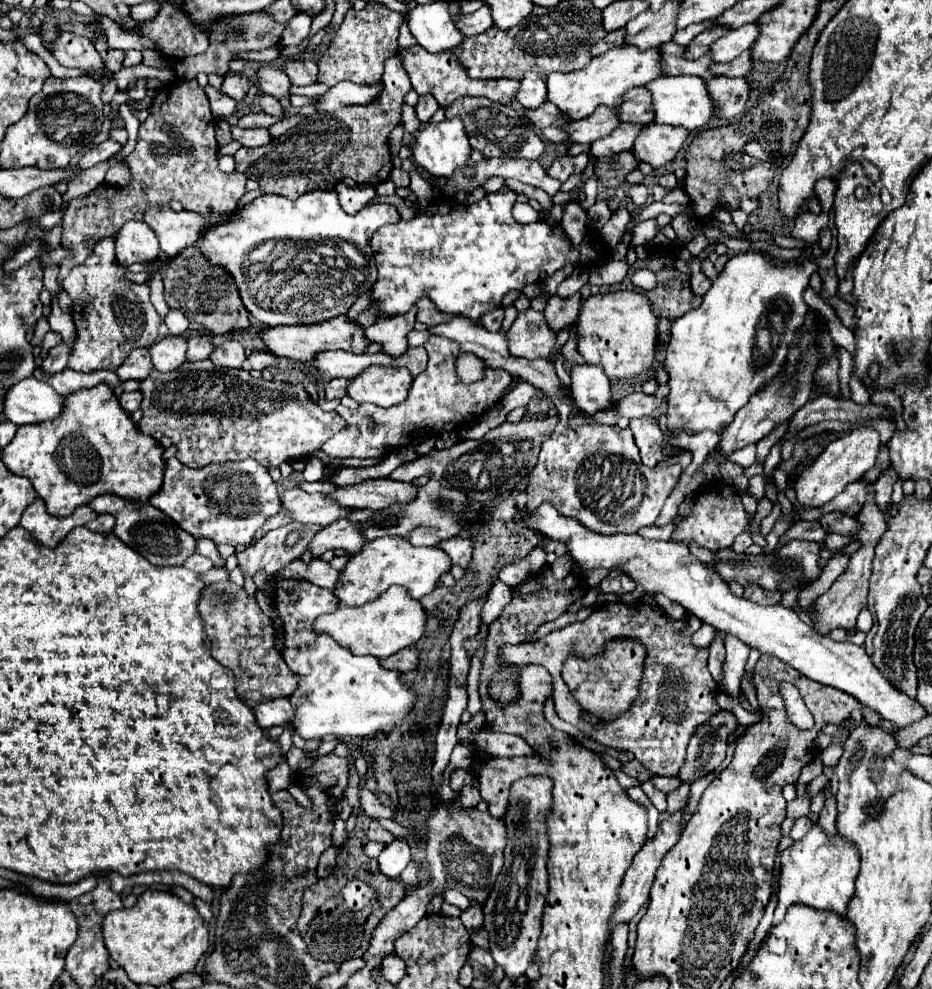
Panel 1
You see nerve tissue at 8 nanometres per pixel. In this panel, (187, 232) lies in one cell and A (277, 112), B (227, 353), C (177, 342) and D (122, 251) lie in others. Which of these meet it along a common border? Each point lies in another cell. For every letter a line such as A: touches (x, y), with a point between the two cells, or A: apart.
A: apart
B: apart
C: apart
D: touches (155, 236)

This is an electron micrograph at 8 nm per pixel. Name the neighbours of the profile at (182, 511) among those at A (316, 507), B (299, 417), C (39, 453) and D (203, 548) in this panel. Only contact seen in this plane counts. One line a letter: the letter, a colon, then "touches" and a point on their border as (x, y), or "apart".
A: touches (281, 501)
B: touches (220, 462)
C: touches (162, 483)
D: touches (209, 538)

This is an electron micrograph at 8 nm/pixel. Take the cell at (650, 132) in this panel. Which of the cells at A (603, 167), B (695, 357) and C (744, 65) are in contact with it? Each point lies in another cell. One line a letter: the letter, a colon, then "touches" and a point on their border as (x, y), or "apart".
A: touches (635, 155)
B: apart
C: apart

